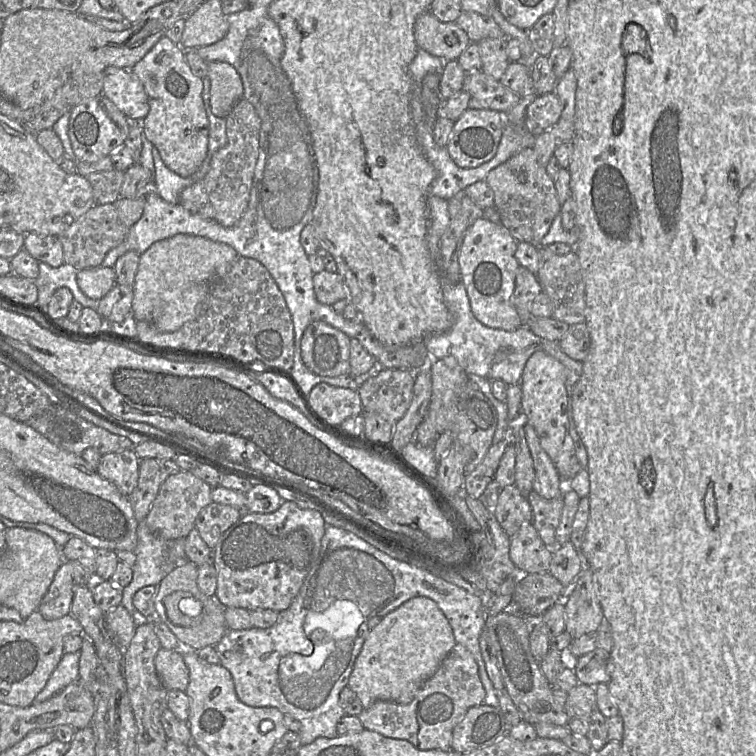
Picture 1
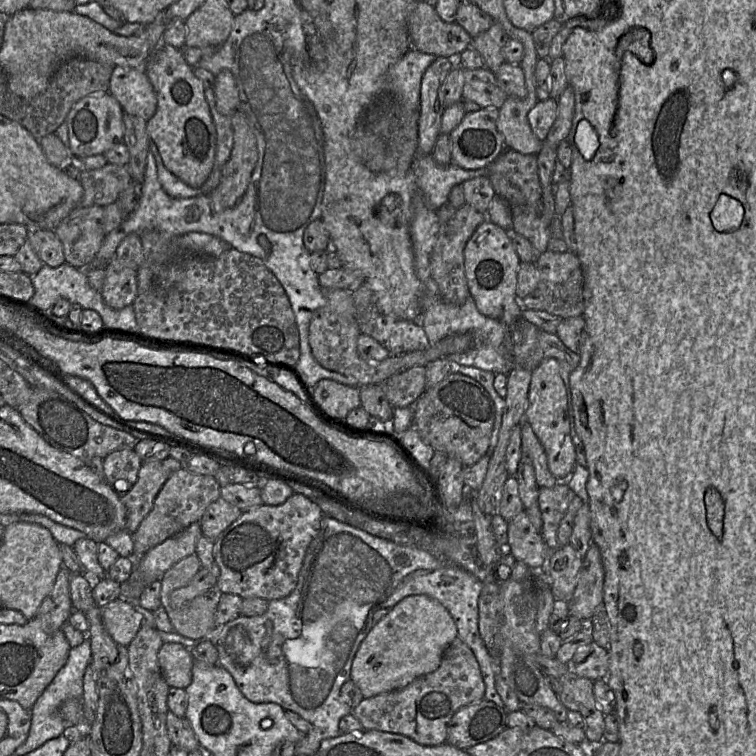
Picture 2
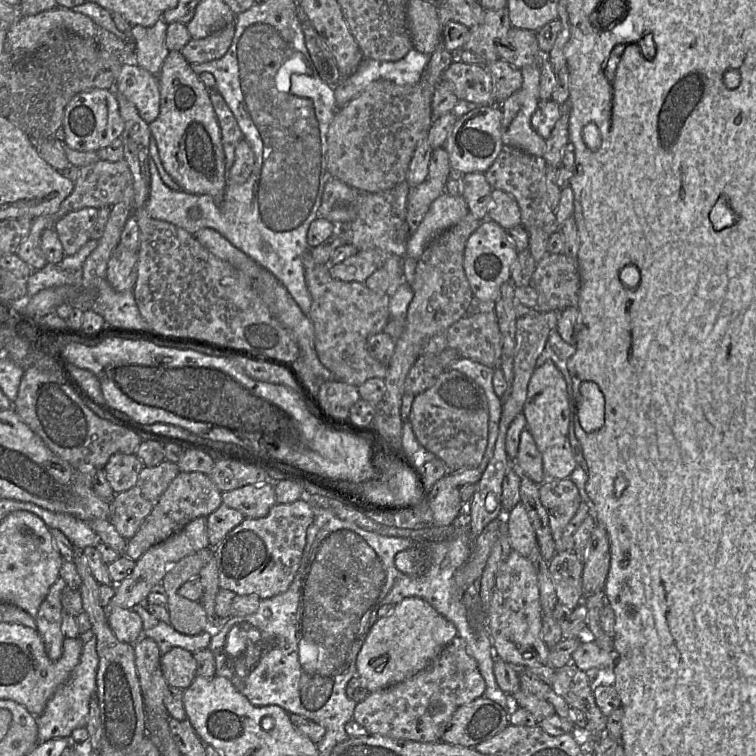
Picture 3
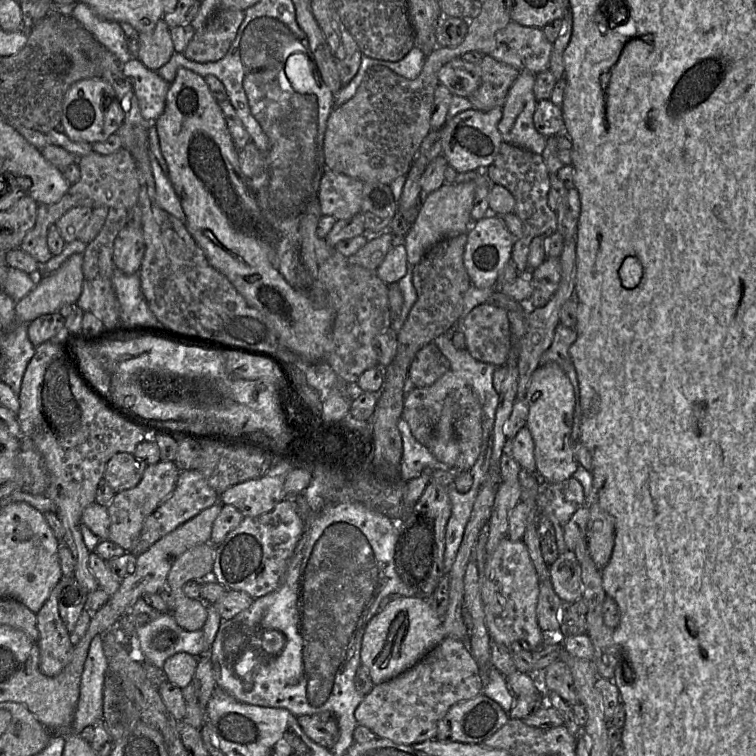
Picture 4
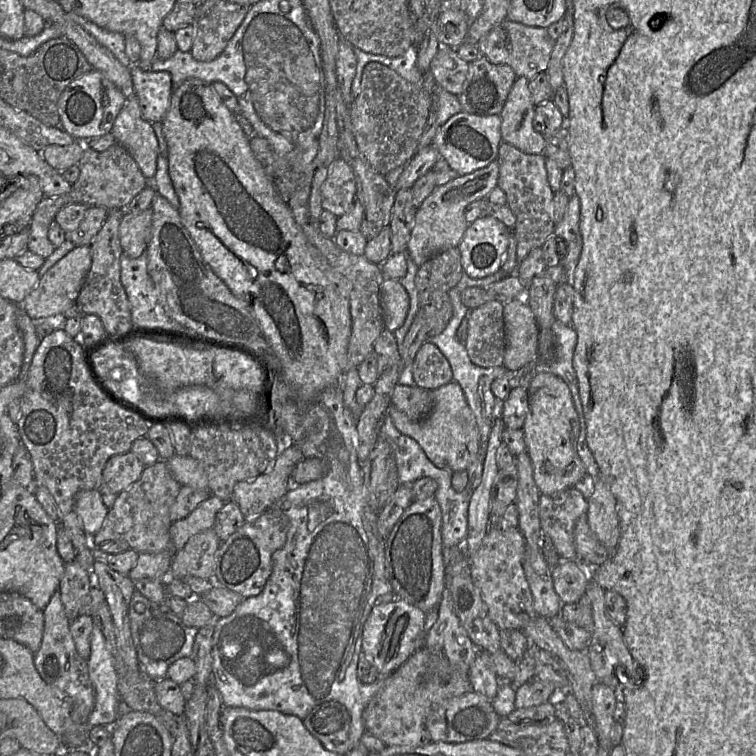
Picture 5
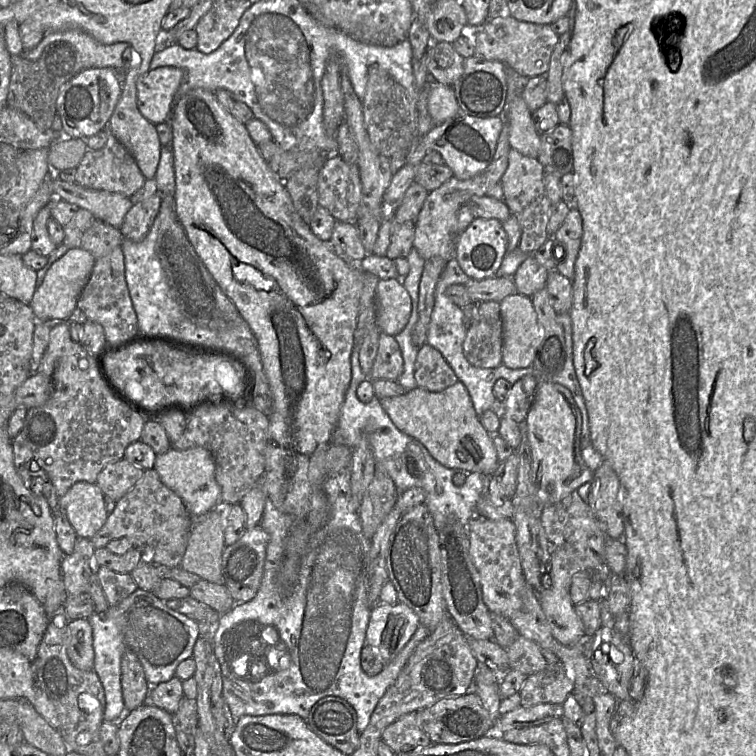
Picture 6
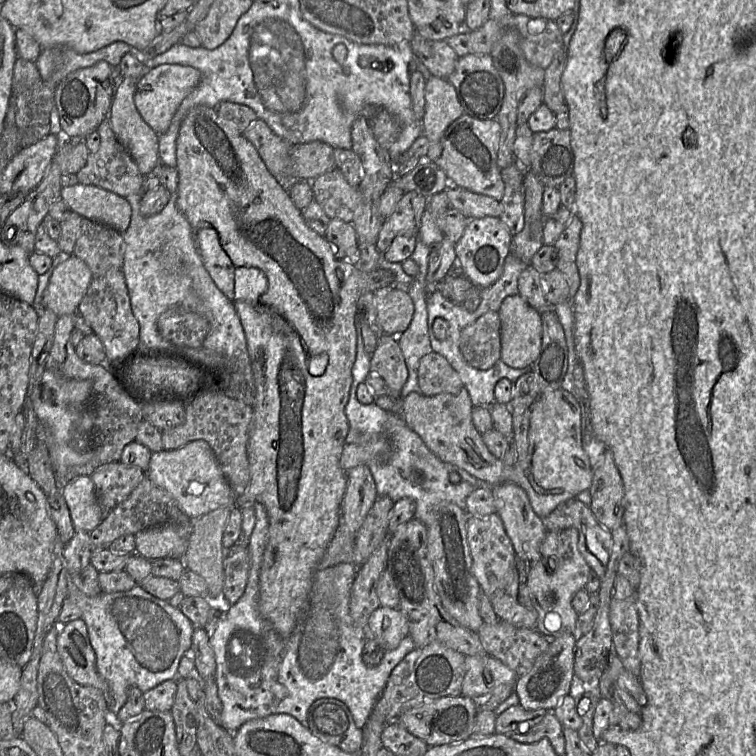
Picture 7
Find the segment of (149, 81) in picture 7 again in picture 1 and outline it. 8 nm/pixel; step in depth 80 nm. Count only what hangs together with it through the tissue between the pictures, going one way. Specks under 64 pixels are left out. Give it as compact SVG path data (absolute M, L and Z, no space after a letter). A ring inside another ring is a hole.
M107 67L103 71L102 95L128 120L142 120L149 112L148 97L139 79L128 69Z

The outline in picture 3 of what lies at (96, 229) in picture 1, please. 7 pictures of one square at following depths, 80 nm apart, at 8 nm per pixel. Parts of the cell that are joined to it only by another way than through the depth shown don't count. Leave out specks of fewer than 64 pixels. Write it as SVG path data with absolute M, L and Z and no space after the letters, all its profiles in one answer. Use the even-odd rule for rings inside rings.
M84 207L60 217L53 225L62 243L65 255L73 255L91 239L98 208Z

